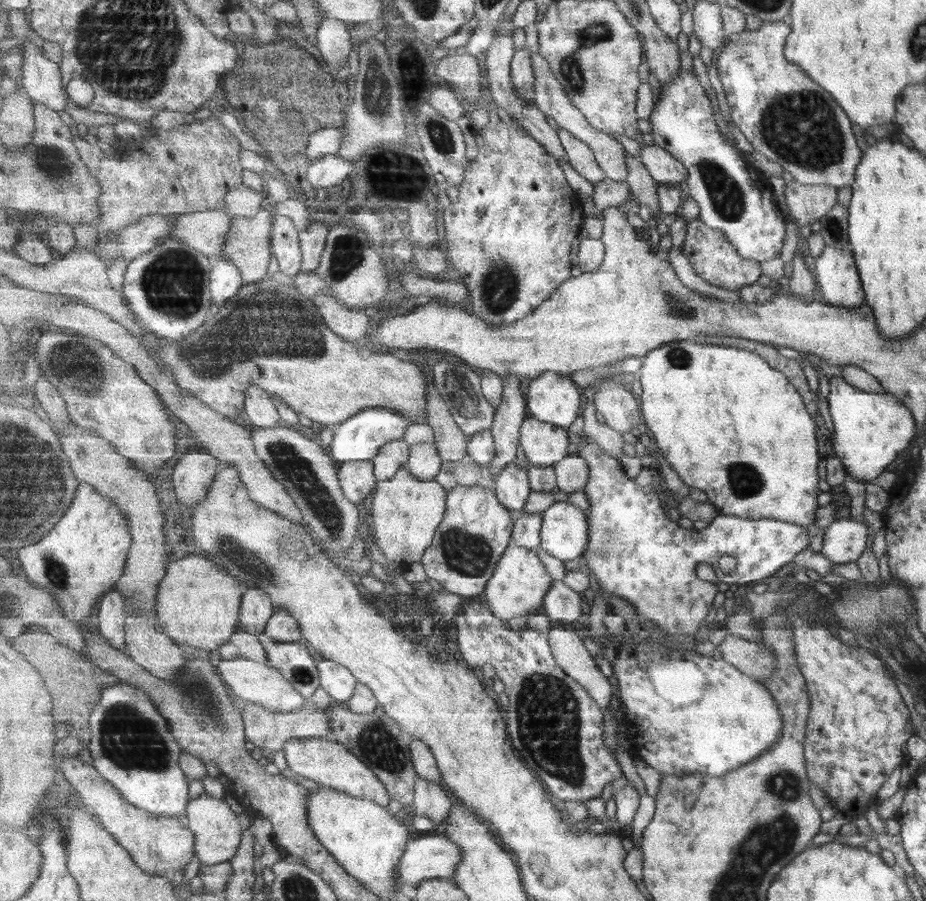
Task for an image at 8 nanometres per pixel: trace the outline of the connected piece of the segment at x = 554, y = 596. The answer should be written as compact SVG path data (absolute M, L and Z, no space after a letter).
M555 580L548 595L545 595L544 609L554 623L569 626L581 618L583 598L563 580Z

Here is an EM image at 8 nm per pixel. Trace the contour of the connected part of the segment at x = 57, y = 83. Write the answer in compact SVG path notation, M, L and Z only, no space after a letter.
M28 41L23 46L24 65L19 80L36 103L46 104L51 109L64 111L71 106L63 86L60 63L55 63L41 54L35 43Z

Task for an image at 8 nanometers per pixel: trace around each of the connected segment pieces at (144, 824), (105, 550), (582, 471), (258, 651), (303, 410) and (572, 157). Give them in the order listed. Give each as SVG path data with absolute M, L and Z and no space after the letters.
M76 757L61 759L59 769L77 791L81 804L89 808L101 825L132 853L133 860L145 872L176 879L185 872L185 866L196 856L196 838L185 821L154 815L131 804L93 765L81 763Z
M85 482L79 486L75 496L75 504L71 504L67 516L41 540L39 544L31 544L18 550L18 560L27 578L40 588L45 588L58 600L62 613L69 619L84 623L88 620L93 606L99 598L114 590L120 578L124 575L128 562L129 549L133 544L129 519L125 513L108 497L93 490Z
M578 454L554 465L558 488L567 494L584 491L589 484L589 463Z
M236 632L227 643L218 648L225 660L249 659L267 664L268 656L258 635L250 632Z
M267 278L245 284L208 320L205 326L194 330L185 340L161 340L157 358L171 368L181 388L228 419L244 419L245 391L251 385L257 385L274 399L284 401L294 412L309 418L316 428L332 428L369 408L391 408L408 416L413 423L426 422L429 383L426 372L399 353L371 351L368 344L357 344L339 336L327 326L314 299L301 294L290 283L283 284Z
M559 127L557 132L566 150L567 160L576 172L593 186L603 183L607 179L607 173L596 159L593 149L584 140L579 140L571 131L563 127Z

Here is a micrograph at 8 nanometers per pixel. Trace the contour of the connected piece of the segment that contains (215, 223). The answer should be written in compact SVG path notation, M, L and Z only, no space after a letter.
M207 210L191 214L176 215L170 232L172 238L183 240L216 260L222 257L232 217L223 210Z

